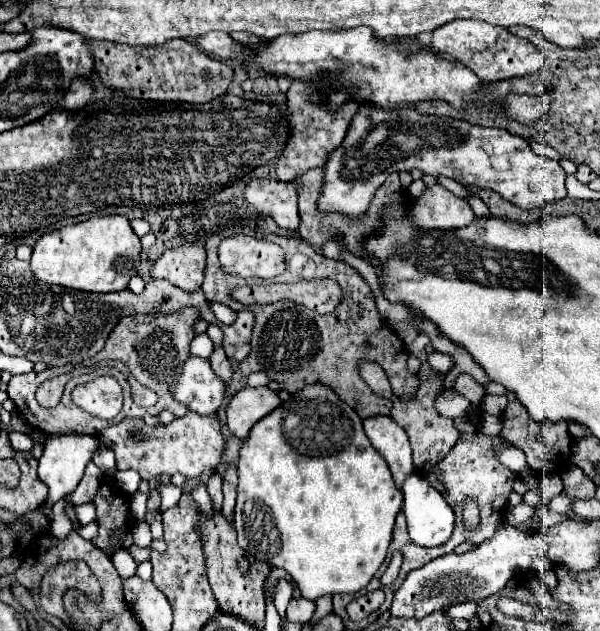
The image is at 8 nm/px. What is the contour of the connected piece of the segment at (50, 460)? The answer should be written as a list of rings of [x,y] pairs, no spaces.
[[[54,436],[46,442],[46,448],[40,456],[40,464],[38,464],[38,478],[48,486],[48,497],[46,499],[46,507],[52,508],[52,504],[60,498],[64,498],[66,494],[74,492],[76,486],[80,484],[82,476],[84,476],[84,468],[86,464],[92,460],[92,452],[98,448],[98,440],[94,436]]]

